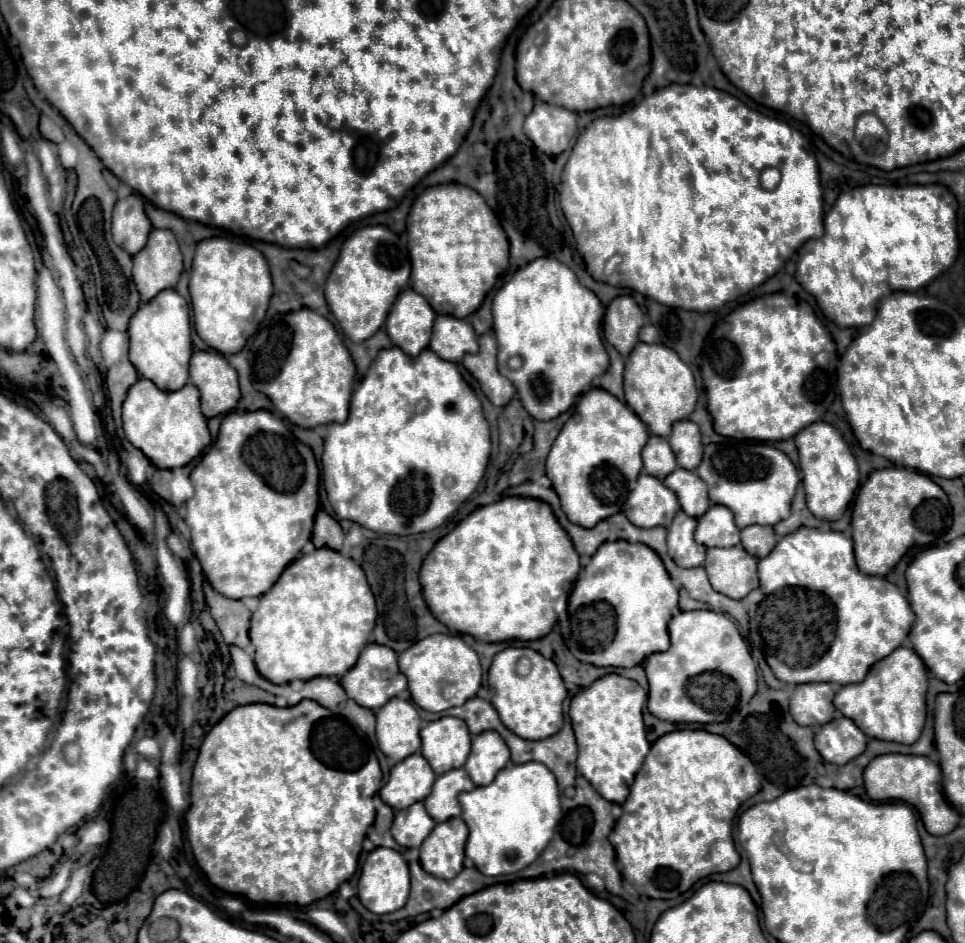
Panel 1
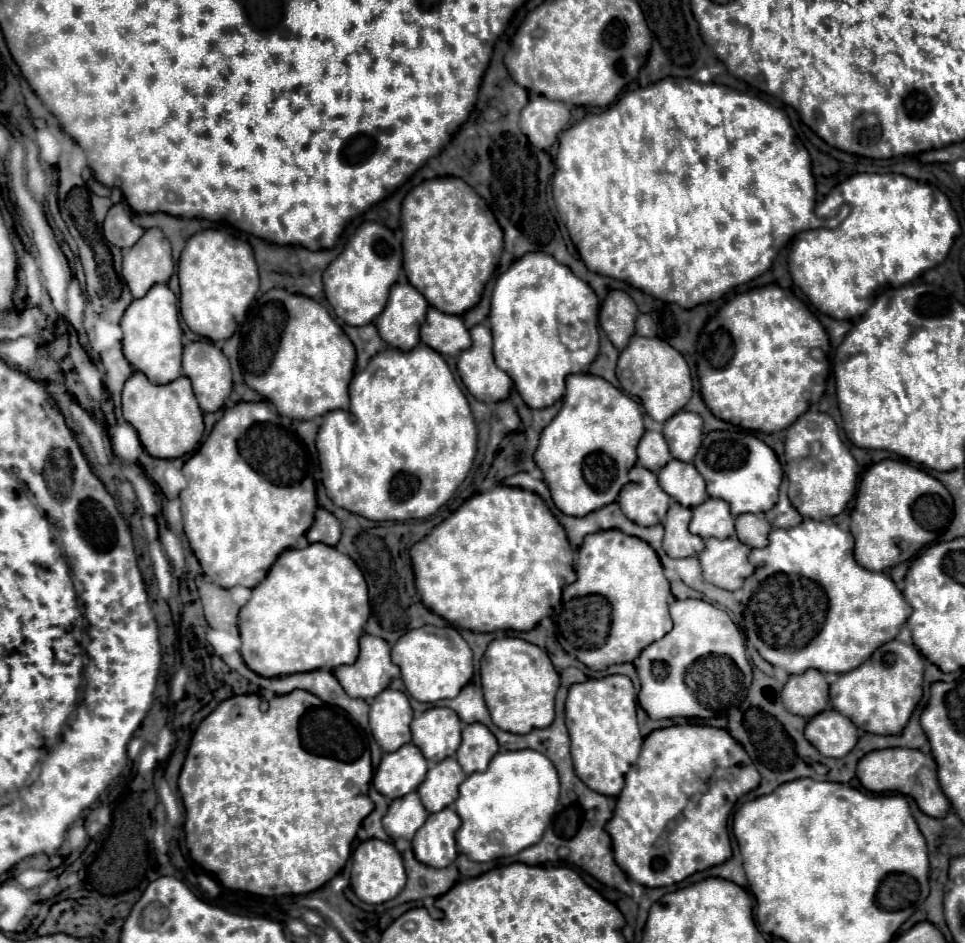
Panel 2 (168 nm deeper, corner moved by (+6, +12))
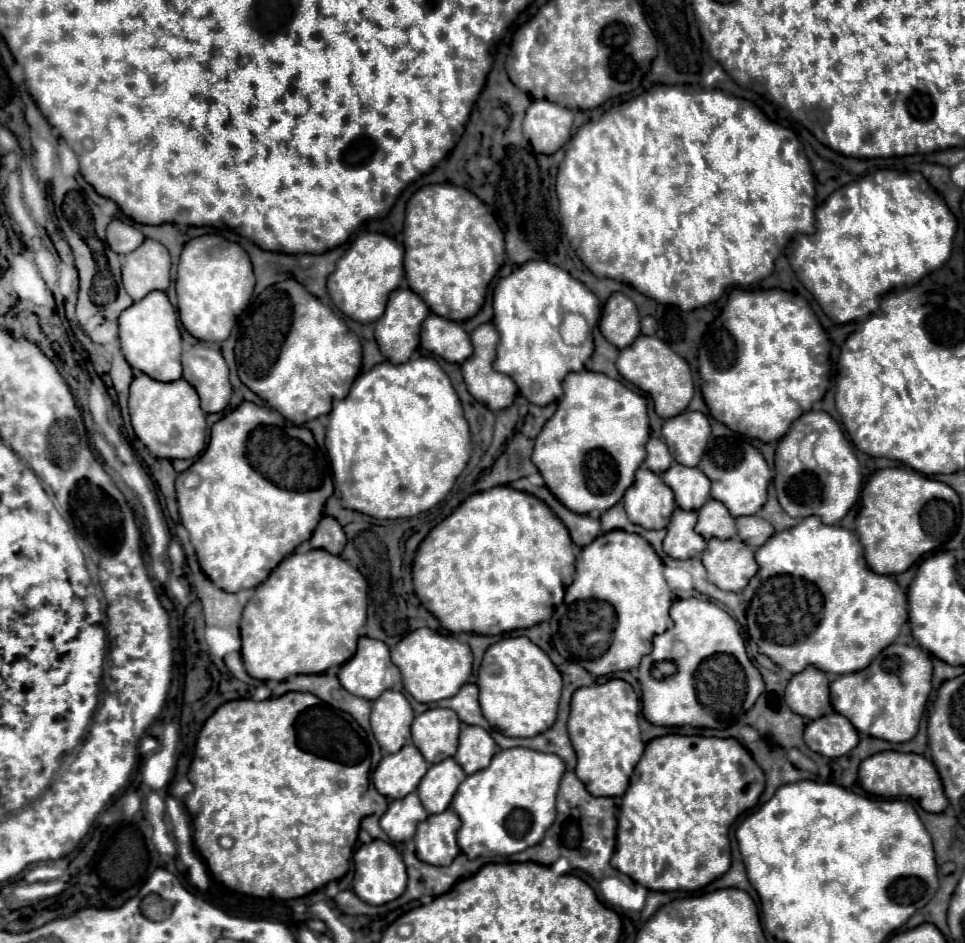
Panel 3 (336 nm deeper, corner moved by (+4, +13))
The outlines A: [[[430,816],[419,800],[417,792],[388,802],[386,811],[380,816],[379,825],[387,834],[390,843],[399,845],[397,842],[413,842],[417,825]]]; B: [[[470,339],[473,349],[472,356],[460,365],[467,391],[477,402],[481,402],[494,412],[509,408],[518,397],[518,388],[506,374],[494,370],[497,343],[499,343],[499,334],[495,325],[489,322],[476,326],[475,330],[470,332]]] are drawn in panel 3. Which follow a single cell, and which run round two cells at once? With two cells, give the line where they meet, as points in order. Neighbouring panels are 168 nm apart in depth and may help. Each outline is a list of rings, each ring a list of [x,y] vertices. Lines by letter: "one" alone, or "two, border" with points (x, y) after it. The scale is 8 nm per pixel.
A: one
B: one

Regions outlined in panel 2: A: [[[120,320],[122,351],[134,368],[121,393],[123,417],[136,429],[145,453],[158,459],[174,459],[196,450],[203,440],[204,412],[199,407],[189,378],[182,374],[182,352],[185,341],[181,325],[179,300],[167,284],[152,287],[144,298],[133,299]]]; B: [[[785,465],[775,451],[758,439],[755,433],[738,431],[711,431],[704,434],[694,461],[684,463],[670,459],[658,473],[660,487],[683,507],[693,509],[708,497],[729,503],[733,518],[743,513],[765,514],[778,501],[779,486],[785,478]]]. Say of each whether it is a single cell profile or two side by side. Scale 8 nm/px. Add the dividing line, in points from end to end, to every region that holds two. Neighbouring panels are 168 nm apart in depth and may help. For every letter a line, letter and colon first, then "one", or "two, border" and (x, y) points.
A: two, border (134, 370), (140, 370), (151, 382), (157, 384), (170, 382), (183, 375)
B: two, border (693, 462), (692, 465), (703, 479), (706, 493), (709, 496)

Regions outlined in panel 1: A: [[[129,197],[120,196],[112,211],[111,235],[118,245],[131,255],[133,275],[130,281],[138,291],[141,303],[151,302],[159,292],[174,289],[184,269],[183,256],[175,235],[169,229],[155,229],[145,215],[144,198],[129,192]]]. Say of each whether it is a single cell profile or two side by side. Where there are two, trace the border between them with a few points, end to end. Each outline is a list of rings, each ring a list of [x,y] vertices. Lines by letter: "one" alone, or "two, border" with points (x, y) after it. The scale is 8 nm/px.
A: two, border (152, 228), (142, 248), (131, 255)

